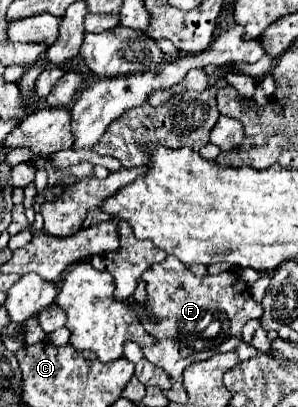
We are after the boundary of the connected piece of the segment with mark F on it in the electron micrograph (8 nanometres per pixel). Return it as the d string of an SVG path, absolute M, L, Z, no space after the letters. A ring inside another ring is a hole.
M166 256L164 262L152 264L142 279L146 282L148 304L152 316L144 318L144 328L156 338L154 346L144 348L144 356L162 368L172 380L182 380L188 364L208 360L220 352L232 352L242 340L242 328L248 320L262 316L262 306L254 302L246 282L236 272L218 276L194 276L188 266L176 256ZM152 280L160 280L156 286Z

